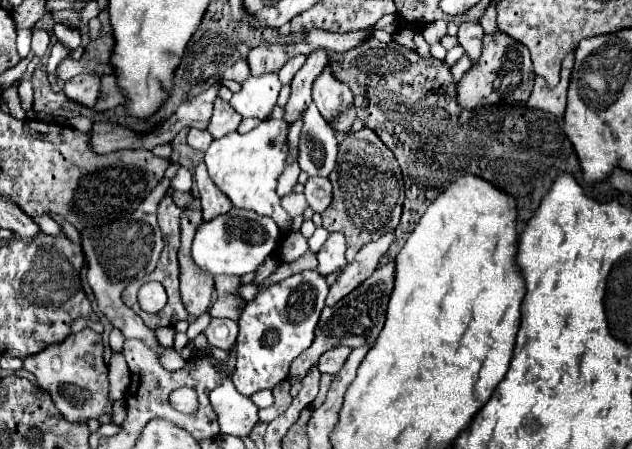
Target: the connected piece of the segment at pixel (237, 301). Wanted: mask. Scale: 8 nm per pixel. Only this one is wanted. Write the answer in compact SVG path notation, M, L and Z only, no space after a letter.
M217 277L215 279L215 289L219 291L219 299L209 309L211 317L239 319L239 313L245 301L237 295L237 287L239 287L239 277Z

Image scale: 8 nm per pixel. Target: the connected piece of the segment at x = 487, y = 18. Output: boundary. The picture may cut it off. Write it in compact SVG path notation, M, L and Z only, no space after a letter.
M493 1L485 7L485 11L483 11L481 19L479 19L479 25L485 29L485 33L495 33L497 23L495 23L495 3Z

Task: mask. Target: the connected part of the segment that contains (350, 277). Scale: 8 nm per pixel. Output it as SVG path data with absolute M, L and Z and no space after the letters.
M389 231L389 233L381 235L377 241L363 245L361 251L355 255L355 261L345 265L339 279L331 285L331 291L329 291L325 303L329 307L333 307L337 301L341 301L345 295L349 295L355 287L359 287L367 277L371 277L371 273L379 267L379 259L385 255L385 251L393 243L393 239L395 239L395 233Z

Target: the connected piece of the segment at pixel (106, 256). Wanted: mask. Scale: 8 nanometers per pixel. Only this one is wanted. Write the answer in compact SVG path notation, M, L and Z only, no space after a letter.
M163 178L161 183L155 187L155 193L151 193L147 197L147 201L143 201L143 205L139 205L139 209L129 217L129 221L119 219L113 225L107 225L103 229L85 229L81 233L83 237L83 251L89 257L89 271L87 271L87 279L89 285L97 297L97 307L99 311L117 327L121 329L121 333L125 335L125 339L139 339L143 341L149 349L161 351L159 353L159 361L161 365L173 373L183 368L187 360L183 359L175 349L171 347L163 347L155 335L153 329L149 329L141 317L137 317L127 305L123 305L121 301L121 291L133 281L133 279L141 279L147 275L147 271L155 271L157 267L157 259L159 253L163 251L163 235L161 229L157 225L157 205L163 199L165 191L170 187L170 180Z

